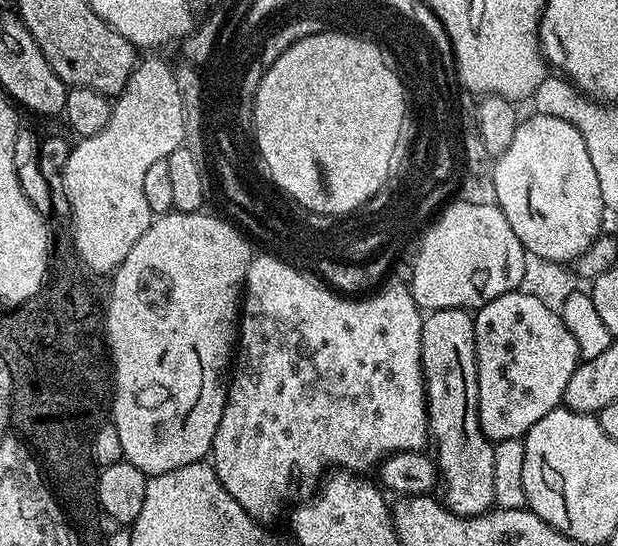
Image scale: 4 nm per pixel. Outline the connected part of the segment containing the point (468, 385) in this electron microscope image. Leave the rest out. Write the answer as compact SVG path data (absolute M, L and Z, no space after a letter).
M445 309L433 310L428 312L423 319L423 330L421 331L421 363L423 364L423 387L427 395L427 427L430 440L435 441L435 453L433 460L439 466L439 475L441 478L441 493L443 489L442 500L451 512L458 517L477 517L480 516L495 505L495 496L493 495L493 455L495 454L495 445L483 434L483 428L479 422L479 368L475 362L475 318L466 309Z

